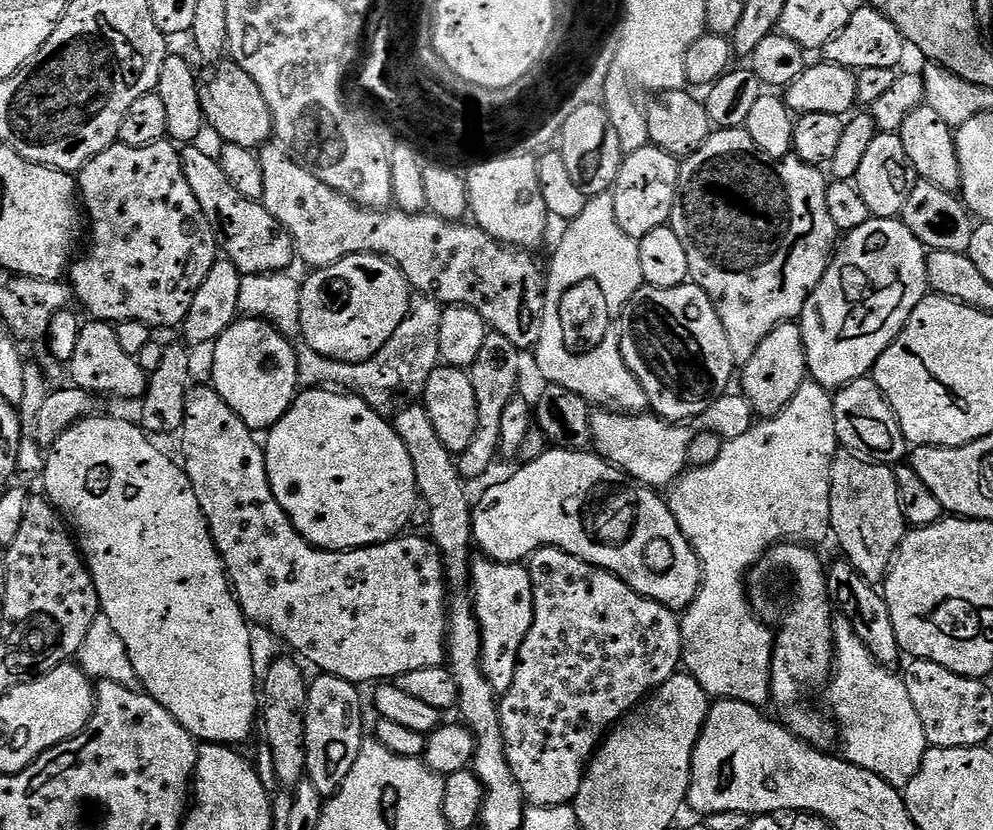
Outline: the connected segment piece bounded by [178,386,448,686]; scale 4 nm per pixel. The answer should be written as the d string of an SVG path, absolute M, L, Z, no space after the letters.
M211 386L205 388L193 387L187 398L184 411L184 426L178 439L184 443L184 473L190 478L194 494L198 494L198 506L202 506L202 514L206 518L208 528L212 532L212 540L216 544L218 554L224 563L224 571L228 574L228 583L236 594L236 601L240 609L253 625L261 624L269 628L280 640L285 640L301 661L309 660L314 667L325 676L337 676L346 682L357 686L375 685L377 682L392 682L397 676L410 674L410 670L426 670L438 668L446 660L446 637L448 634L448 617L446 615L446 581L444 579L444 559L431 539L424 534L401 534L395 540L388 540L385 544L375 544L369 548L354 548L350 552L327 552L325 548L316 548L290 522L286 510L278 506L278 498L274 498L274 490L270 490L270 478L266 474L264 449L261 441L254 435L252 429L226 406L226 402Z

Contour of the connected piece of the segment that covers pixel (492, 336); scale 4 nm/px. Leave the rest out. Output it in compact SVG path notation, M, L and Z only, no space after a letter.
M489 331L482 351L479 352L478 358L474 358L470 375L474 382L474 398L478 398L478 426L470 446L466 446L466 450L459 453L461 477L480 476L498 460L502 414L506 410L506 405L510 403L510 398L518 392L516 383L520 380L520 356L521 349L516 348L514 342L510 342L510 338L502 338L502 334Z

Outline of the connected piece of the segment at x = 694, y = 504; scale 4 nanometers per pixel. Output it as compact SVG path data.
M811 378L805 380L802 386L798 386L798 394L794 394L794 398L790 398L790 402L786 402L786 406L777 416L761 419L759 422L753 423L752 428L746 430L746 434L727 441L723 445L718 458L714 459L714 462L710 462L705 468L689 467L684 475L671 485L670 491L667 493L668 509L672 511L678 526L682 530L682 534L692 544L692 549L696 551L696 556L700 560L700 574L702 577L700 592L694 598L694 602L684 609L680 621L680 633L684 639L682 664L686 669L687 675L693 676L696 679L698 686L702 686L702 690L706 690L709 698L715 698L716 700L737 700L738 702L753 704L755 708L759 709L765 707L764 703L766 705L769 703L768 674L772 668L774 632L765 621L757 618L753 613L751 603L746 595L746 574L756 565L757 559L763 556L773 544L799 542L805 546L817 546L816 544L822 543L824 539L829 539L830 470L832 469L832 458L838 451L834 406L832 405L833 399L833 393L829 389L824 388Z

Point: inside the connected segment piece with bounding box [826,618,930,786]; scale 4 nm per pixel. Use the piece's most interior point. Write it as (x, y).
(876, 722)

